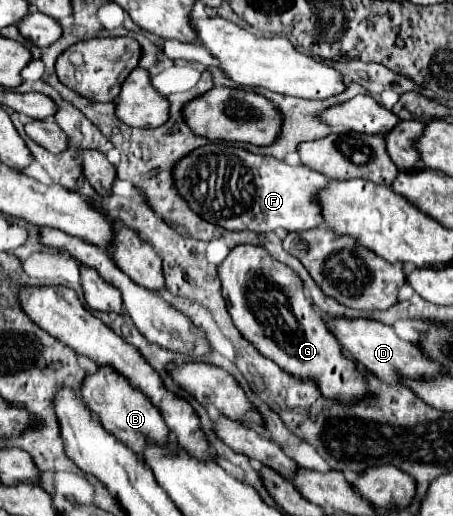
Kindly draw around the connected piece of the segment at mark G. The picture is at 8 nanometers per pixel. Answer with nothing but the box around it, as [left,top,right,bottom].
[218,244,366,402]

